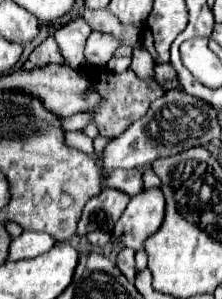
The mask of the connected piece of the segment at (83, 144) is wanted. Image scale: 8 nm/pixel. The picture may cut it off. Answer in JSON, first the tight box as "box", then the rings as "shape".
{"box":[66,130,94,152],"shape":[[[76,130],[76,132],[66,132],[66,144],[70,148],[76,148],[76,150],[82,150],[82,152],[94,152],[92,148],[92,138],[88,138],[82,130]]]}

